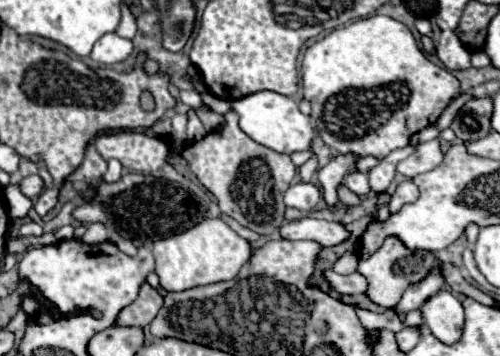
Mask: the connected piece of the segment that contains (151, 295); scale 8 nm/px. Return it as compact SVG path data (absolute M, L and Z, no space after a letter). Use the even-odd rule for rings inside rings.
M148 283L140 289L138 299L124 307L124 311L120 311L116 325L132 325L132 327L148 327L152 323L152 319L158 315L160 307L162 307L162 295L152 289Z

